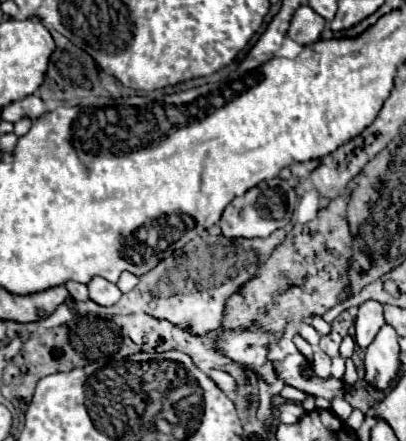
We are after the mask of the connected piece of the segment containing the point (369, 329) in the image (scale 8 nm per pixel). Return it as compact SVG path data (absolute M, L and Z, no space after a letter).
M366 301L360 305L358 309L358 317L356 317L356 333L354 333L354 341L360 349L366 349L378 329L384 325L384 315L382 315L382 305L378 301Z

